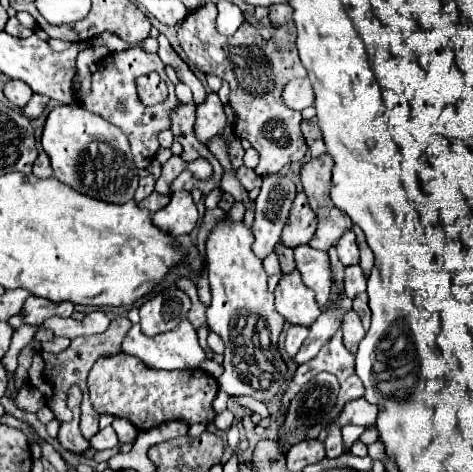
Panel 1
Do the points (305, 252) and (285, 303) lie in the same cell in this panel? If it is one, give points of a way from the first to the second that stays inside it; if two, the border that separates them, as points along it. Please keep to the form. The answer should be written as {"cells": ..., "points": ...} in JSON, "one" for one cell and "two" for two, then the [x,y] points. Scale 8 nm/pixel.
{"cells":"two","points":[[296,269],[300,271],[304,284],[308,286],[309,289],[314,290],[316,300],[318,301],[318,304],[321,307]]}

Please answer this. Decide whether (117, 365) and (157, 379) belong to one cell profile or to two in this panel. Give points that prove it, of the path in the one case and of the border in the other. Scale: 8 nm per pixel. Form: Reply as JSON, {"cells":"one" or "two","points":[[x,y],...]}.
{"cells":"one","points":[[123,365]]}

